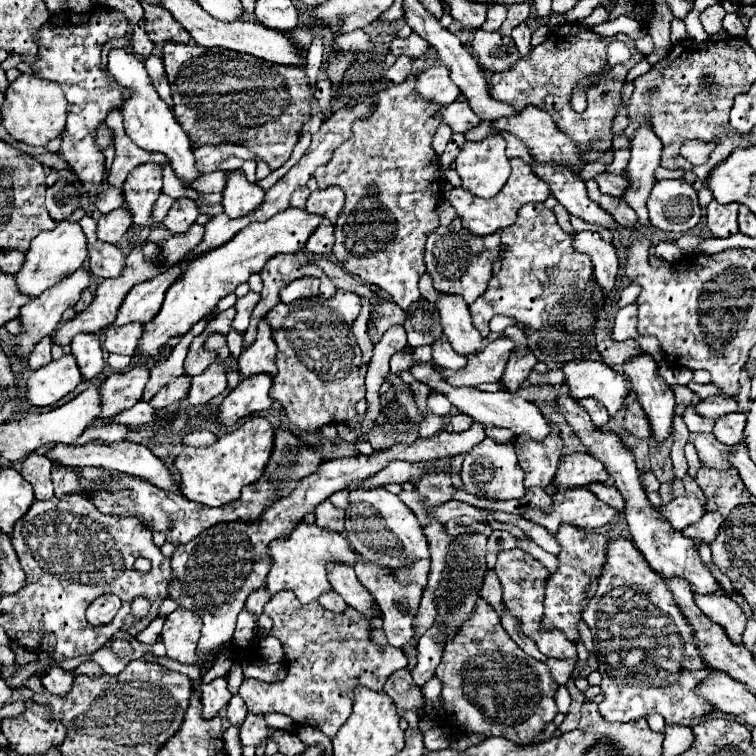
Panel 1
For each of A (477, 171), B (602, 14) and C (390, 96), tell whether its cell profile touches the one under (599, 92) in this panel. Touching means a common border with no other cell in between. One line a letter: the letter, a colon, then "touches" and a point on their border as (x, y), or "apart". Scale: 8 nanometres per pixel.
A: apart
B: touches (583, 25)
C: apart

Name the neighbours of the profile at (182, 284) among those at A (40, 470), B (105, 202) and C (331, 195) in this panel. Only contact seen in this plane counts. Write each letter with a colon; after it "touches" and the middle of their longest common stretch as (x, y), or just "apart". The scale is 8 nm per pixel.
A: apart
B: apart
C: touches (313, 213)

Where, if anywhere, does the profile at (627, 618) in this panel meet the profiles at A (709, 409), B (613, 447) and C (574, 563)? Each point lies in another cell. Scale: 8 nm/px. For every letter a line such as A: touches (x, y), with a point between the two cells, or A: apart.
A: apart
B: touches (646, 561)
C: touches (603, 564)

